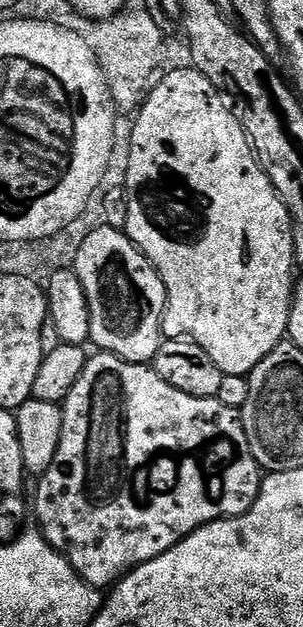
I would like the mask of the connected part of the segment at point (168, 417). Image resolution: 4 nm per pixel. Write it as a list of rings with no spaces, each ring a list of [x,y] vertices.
[[[97,351],[86,360],[83,375],[71,387],[61,405],[63,415],[63,435],[59,439],[59,451],[47,471],[40,474],[37,485],[37,521],[40,532],[53,548],[58,549],[71,563],[71,567],[85,582],[94,587],[112,587],[132,569],[138,569],[143,563],[163,555],[175,547],[185,537],[190,537],[196,529],[201,529],[213,521],[224,521],[227,517],[242,517],[255,503],[261,493],[263,470],[258,465],[247,439],[245,424],[241,422],[238,410],[227,407],[216,397],[196,397],[171,387],[167,379],[157,374],[156,368],[148,364],[136,365],[116,357],[113,353]]]

